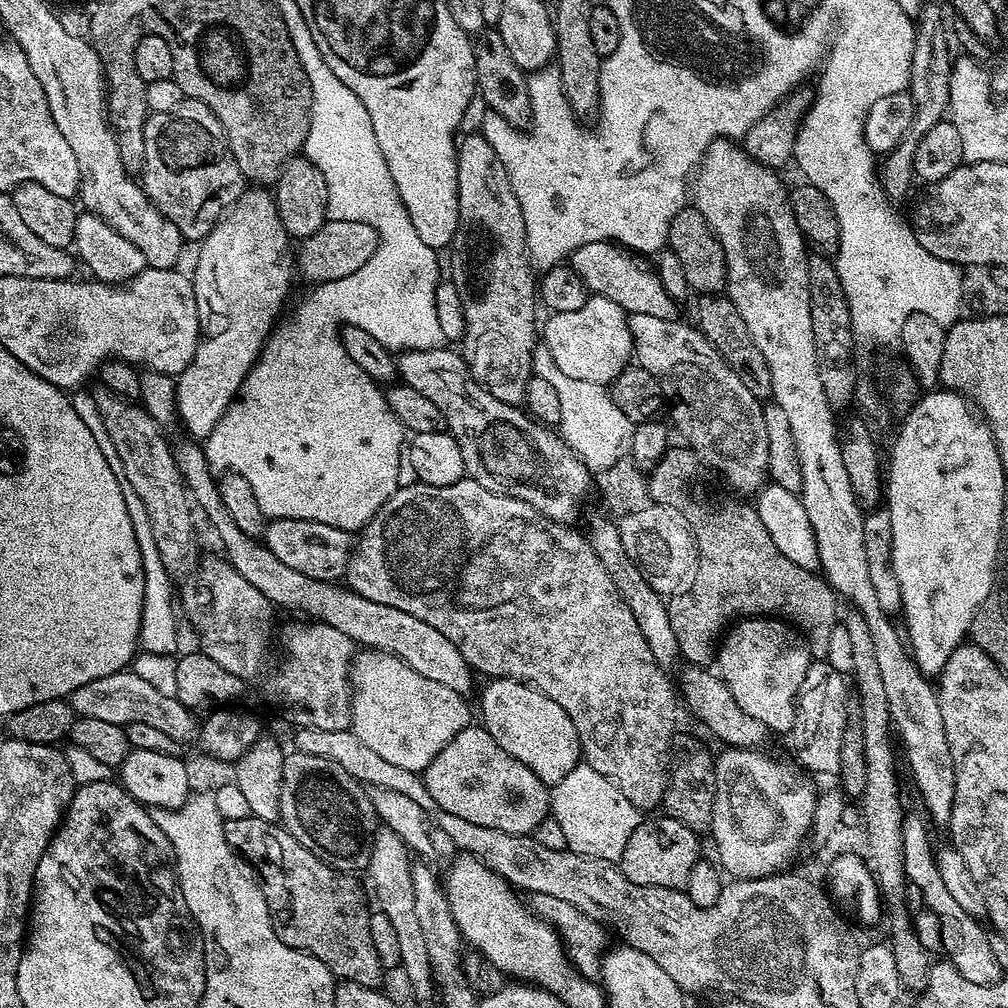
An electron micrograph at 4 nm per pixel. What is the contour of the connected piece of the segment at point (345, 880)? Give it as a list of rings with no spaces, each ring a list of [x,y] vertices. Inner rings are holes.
[[[254,815],[225,820],[224,833],[230,850],[240,857],[241,864],[262,890],[274,934],[278,934],[286,946],[318,957],[331,970],[333,977],[353,980],[358,982],[358,986],[367,988],[381,987],[380,979],[386,976],[386,969],[378,958],[378,950],[374,950],[374,941],[370,939],[370,907],[364,897],[365,885],[360,885],[353,873],[340,872],[325,860],[319,860],[314,853],[306,850],[306,846],[302,846],[302,842],[294,839],[283,824],[274,820],[263,820]]]

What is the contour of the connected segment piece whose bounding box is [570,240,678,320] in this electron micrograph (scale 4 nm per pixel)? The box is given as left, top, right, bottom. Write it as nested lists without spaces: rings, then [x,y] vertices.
[[[610,240],[586,242],[586,246],[578,246],[578,250],[570,257],[573,270],[578,274],[578,278],[582,278],[591,295],[618,302],[618,306],[622,306],[622,310],[629,316],[650,314],[654,318],[677,319],[677,300],[666,294],[666,286],[662,286],[659,276],[640,260],[643,259],[639,255]]]

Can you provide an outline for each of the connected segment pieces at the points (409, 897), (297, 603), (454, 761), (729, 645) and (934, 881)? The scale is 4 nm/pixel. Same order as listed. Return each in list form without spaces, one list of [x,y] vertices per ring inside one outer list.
[[[383,826],[377,827],[376,833],[372,835],[372,842],[370,845],[370,858],[368,859],[368,866],[366,869],[366,875],[368,875],[367,883],[370,885],[372,883],[372,888],[374,891],[376,891],[376,900],[378,903],[379,911],[384,912],[386,914],[386,918],[390,918],[391,924],[394,926],[394,931],[396,931],[397,937],[398,937],[398,947],[400,950],[400,968],[402,969],[402,973],[404,972],[404,976],[406,979],[408,979],[408,984],[410,987],[412,987],[412,992],[414,995],[417,996],[420,1000],[428,1000],[431,998],[433,999],[434,996],[434,985],[432,983],[432,967],[430,966],[430,954],[426,954],[426,942],[422,938],[422,929],[420,928],[420,925],[418,923],[418,918],[416,917],[416,913],[414,911],[414,886],[410,883],[410,874],[412,873],[412,865],[413,865],[413,859],[410,857],[410,853],[408,851],[408,847],[405,846],[405,844],[402,842],[402,838],[398,838],[398,834],[394,834],[389,830],[388,828],[385,828]]]
[[[199,443],[176,444],[176,465],[180,475],[184,477],[184,486],[188,489],[195,507],[204,511],[206,519],[212,523],[220,544],[224,547],[227,563],[232,565],[258,594],[262,594],[274,606],[280,604],[284,608],[298,608],[302,612],[309,612],[311,619],[334,626],[334,630],[342,630],[346,638],[353,642],[360,640],[365,649],[377,652],[393,652],[398,659],[406,662],[410,670],[418,670],[425,678],[434,682],[442,682],[450,686],[450,690],[461,694],[468,694],[472,688],[474,669],[458,654],[458,648],[434,626],[422,622],[422,618],[414,618],[414,614],[406,614],[406,610],[394,610],[394,606],[386,606],[382,602],[370,602],[370,598],[362,598],[362,594],[340,582],[306,578],[306,574],[298,574],[286,562],[281,562],[276,555],[259,539],[242,534],[238,526],[234,526],[234,518],[226,511],[226,506],[220,497],[220,486],[217,477],[208,467],[204,457],[204,449]]]
[[[469,726],[454,734],[454,738],[450,738],[450,742],[438,750],[434,762],[424,769],[422,779],[426,790],[430,790],[434,802],[438,802],[442,810],[458,818],[467,818],[477,826],[490,826],[494,830],[506,830],[506,834],[527,836],[535,833],[535,828],[550,816],[549,785],[542,783],[530,766],[522,766],[518,758],[510,758],[510,754],[506,754],[506,750],[502,750],[502,746],[490,738],[483,726]]]
[[[741,618],[735,621],[725,631],[714,661],[718,675],[730,690],[734,702],[738,702],[738,706],[742,706],[750,718],[758,718],[758,722],[762,722],[762,726],[766,726],[772,734],[791,733],[796,717],[796,696],[806,678],[806,670],[813,663],[803,636],[791,624],[779,618]]]
[[[905,819],[902,830],[902,858],[904,859],[904,875],[907,883],[922,894],[924,905],[940,918],[942,929],[942,948],[948,951],[947,959],[969,982],[978,982],[978,986],[996,984],[1002,979],[1000,963],[994,958],[994,950],[990,950],[990,935],[980,925],[975,916],[966,914],[958,902],[946,891],[942,882],[942,874],[938,874],[938,866],[934,855],[934,846],[928,842],[928,830],[920,820]]]

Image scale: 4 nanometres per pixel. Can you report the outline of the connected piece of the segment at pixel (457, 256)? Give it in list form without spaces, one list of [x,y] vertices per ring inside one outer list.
[[[465,135],[463,139],[459,141],[456,149],[456,165],[458,166],[458,226],[456,227],[456,237],[452,239],[450,245],[450,253],[452,252],[452,276],[450,276],[450,282],[456,287],[458,294],[462,298],[462,310],[466,318],[464,339],[462,341],[462,355],[465,362],[468,363],[470,374],[487,392],[494,394],[494,398],[498,398],[498,402],[506,402],[507,404],[520,406],[525,403],[528,380],[534,375],[532,370],[532,355],[538,346],[538,320],[536,324],[538,280],[535,275],[532,277],[534,265],[528,258],[526,222],[522,222],[522,206],[518,206],[518,198],[514,194],[514,186],[510,186],[510,178],[508,177],[508,171],[504,165],[504,160],[498,158],[498,154],[494,154],[494,146],[490,146],[490,142],[486,142],[484,135]]]

